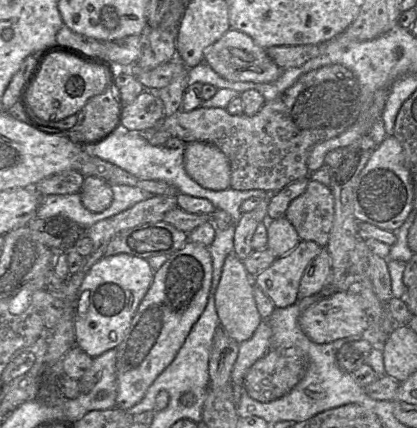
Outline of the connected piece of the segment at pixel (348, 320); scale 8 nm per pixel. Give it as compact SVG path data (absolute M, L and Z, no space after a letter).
M337 291L308 307L298 321L303 333L317 344L331 343L340 338L362 334L369 327L359 294L345 291Z

